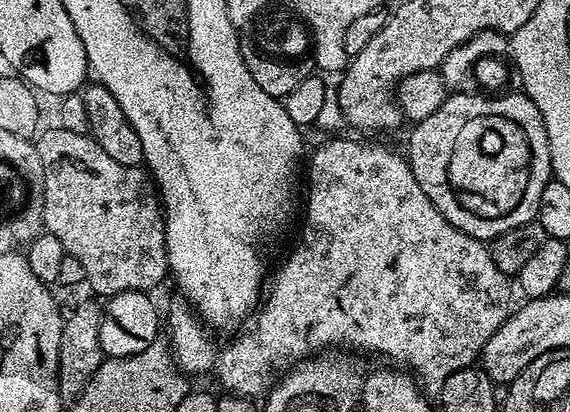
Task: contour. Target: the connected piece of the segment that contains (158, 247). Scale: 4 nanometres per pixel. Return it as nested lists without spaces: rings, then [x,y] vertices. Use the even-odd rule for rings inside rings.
[[[54,127],[54,129],[47,130],[45,134],[43,133],[36,138],[35,144],[39,151],[39,159],[43,163],[43,175],[45,176],[45,198],[43,198],[44,232],[55,235],[55,239],[59,239],[59,243],[63,243],[66,254],[74,256],[76,259],[79,259],[79,262],[83,263],[88,287],[90,286],[97,293],[102,293],[102,298],[108,299],[123,291],[139,291],[140,289],[153,291],[153,288],[164,277],[166,280],[169,273],[169,252],[165,242],[165,214],[159,190],[152,176],[141,165],[115,163],[115,159],[111,159],[111,155],[107,155],[107,151],[103,151],[103,147],[99,147],[99,143],[95,143],[92,136],[76,133],[75,131],[67,131],[60,127]]]

